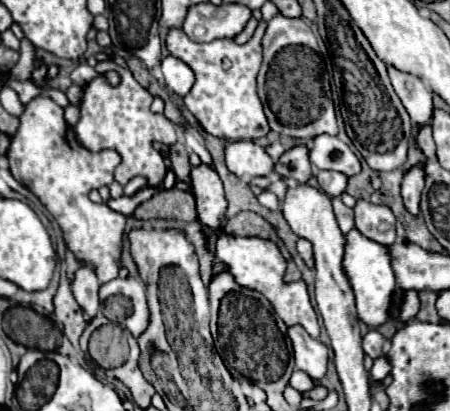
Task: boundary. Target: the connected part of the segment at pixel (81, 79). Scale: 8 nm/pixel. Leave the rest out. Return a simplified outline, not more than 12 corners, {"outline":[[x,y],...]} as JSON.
{"outline":[[87,62],[71,74],[73,82],[79,86],[87,86],[95,76],[95,68]]}

